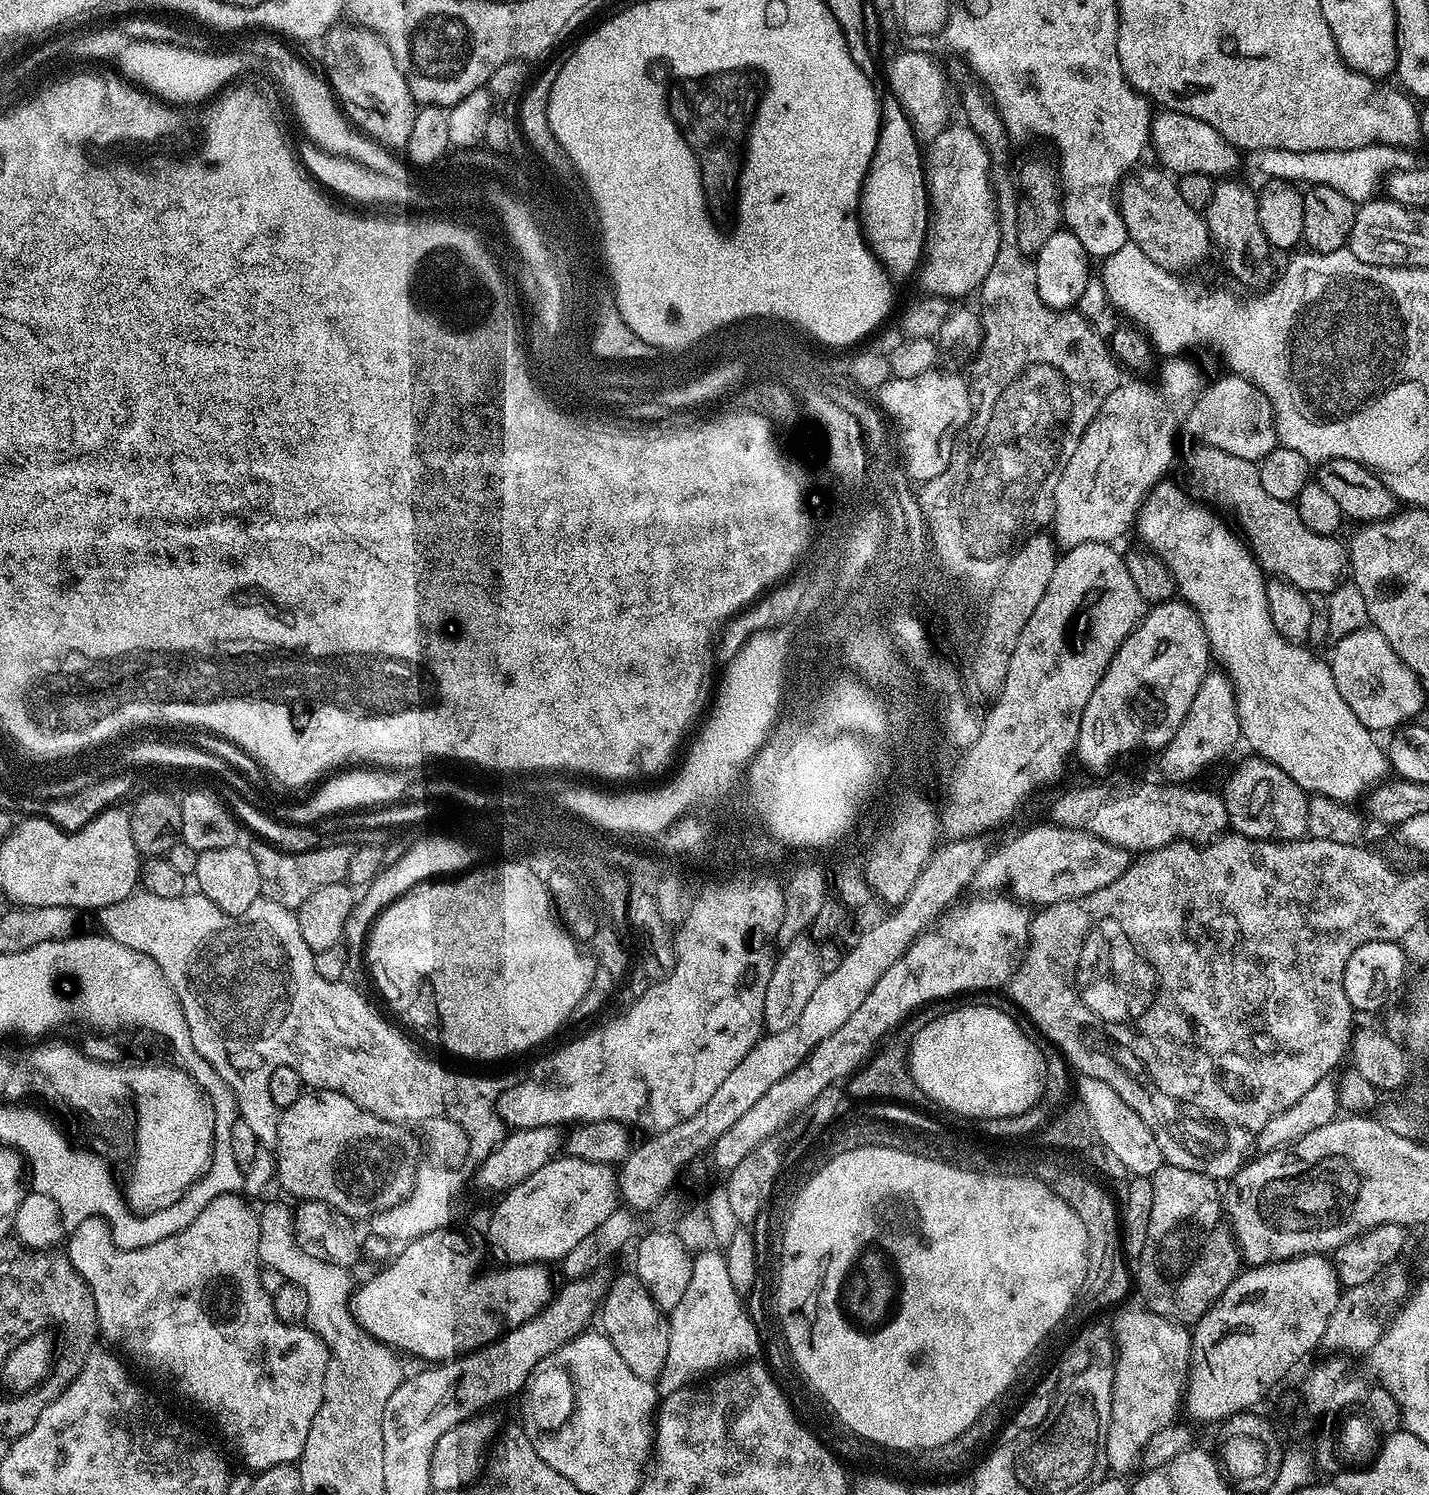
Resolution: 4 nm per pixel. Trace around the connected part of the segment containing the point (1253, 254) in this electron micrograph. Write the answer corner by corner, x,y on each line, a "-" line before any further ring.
1218,190
1212,195
1210,206
1202,213
1215,247
1217,249
1220,247
1220,252
1224,255
1224,264
1228,267
1229,274
1238,283
1245,284
1248,288
1256,288
1252,290
1263,289
1260,287
1264,283
1267,285
1273,279
1272,255
1274,255
1274,249
1269,244
1266,234
1262,234
1262,222
1258,222
1256,198
1255,191
1224,192
1224,190

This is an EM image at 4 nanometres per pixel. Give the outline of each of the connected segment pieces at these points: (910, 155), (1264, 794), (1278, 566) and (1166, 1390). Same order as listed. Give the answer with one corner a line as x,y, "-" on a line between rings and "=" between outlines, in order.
891,94
885,95
880,109
880,134
876,143
876,153
864,179
864,188
860,192
860,227
864,229
864,238
873,254
888,272
889,277
917,275
924,259
924,245
930,231
930,201
928,181
926,179
926,160
922,155
921,141
912,129
912,119
908,117
=
1251,759
1245,762
1240,777
1222,792
1231,827
1239,835
1249,836
1252,840
1297,842
1305,839
1310,832
1309,793
1269,760
=
1196,446
1196,449
1188,456
1188,488
1187,491
1193,497
1201,496
1201,498
1196,497
1201,501
1213,500
1218,507
1225,508
1226,511
1236,515
1237,522
1244,527
1243,535
1246,537
1247,547
1255,556
1256,563
1269,577
1288,581
1289,584
1305,594
1313,594
1312,592
1327,594
1332,591
1334,586
1341,583
1340,575
1343,574
1344,568
1346,572
1345,545
1343,548
1336,536
1314,534
1314,530
1310,530
1302,522
1295,503
1279,500
1266,494
1266,490
1262,490
1260,469
1253,461
1246,458
1234,458
1234,454
1226,454
1217,448
=
1147,1310
1124,1312
1116,1320
1114,1335
1114,1394
1112,1417
1106,1438
1106,1458
1109,1469
1117,1477
1137,1471
1144,1449
1164,1428
1173,1423
1176,1407
1181,1407
1192,1362
1192,1338
1183,1323
1167,1320

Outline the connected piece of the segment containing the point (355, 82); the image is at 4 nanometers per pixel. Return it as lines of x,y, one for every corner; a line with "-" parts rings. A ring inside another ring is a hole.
345,22
337,23
323,37
323,71
334,78
334,84
338,86
340,94
348,102
358,106
358,110
350,110
350,112
356,116
356,120
360,124
364,124
370,130
372,139
384,148
393,150
396,146
402,146
402,142
408,138
404,138
404,132
398,132
398,122
396,122
394,132
386,132
390,128
382,128
382,124
386,126
388,122
380,122
380,116
376,112
380,110
378,104
384,100
382,94
384,96
396,94
396,78
394,76
398,76
398,80
405,80
405,76
399,70
389,46
379,33
357,22
-
368,114
376,114
376,116
368,116

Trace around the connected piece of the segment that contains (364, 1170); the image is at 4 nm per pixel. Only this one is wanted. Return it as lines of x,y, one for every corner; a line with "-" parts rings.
304,1090
301,1091
298,1102
294,1102
294,1106
283,1109
279,1113
280,1121
276,1124
276,1156
274,1155
274,1176
280,1184
292,1196
301,1196
304,1202
319,1202
327,1204
329,1208
335,1208
337,1212
346,1214
354,1222
371,1221
373,1216
378,1216
383,1212
389,1212
392,1208
397,1208
399,1204
408,1199
408,1195
412,1192
412,1188
416,1185
416,1175
420,1170
422,1163
422,1155
420,1156
420,1144
416,1141
417,1133
411,1128
406,1128
402,1124
395,1124
389,1120
378,1118
374,1114
370,1114
366,1110
362,1110
362,1106
358,1106
354,1102
350,1102
350,1098
346,1098
346,1094
341,1092
329,1092
327,1090

